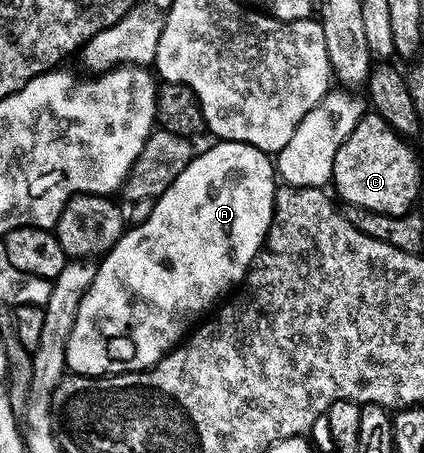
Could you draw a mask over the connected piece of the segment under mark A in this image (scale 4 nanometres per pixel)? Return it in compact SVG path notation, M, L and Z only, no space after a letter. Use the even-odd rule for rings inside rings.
M217 139L212 143L216 144L210 145L205 152L197 151L185 169L170 182L169 188L155 199L150 216L141 224L125 230L118 238L116 245L109 252L105 252L102 259L96 264L94 282L90 282L90 290L86 290L78 306L78 314L74 318L74 326L66 342L66 368L69 373L77 376L117 376L123 372L142 372L152 368L172 351L177 342L183 341L189 335L193 325L205 315L203 312L219 296L226 295L227 297L248 275L252 261L256 259L256 255L264 246L264 240L268 237L268 227L272 221L272 207L278 187L278 180L274 175L274 160L269 153L258 150L246 142Z

